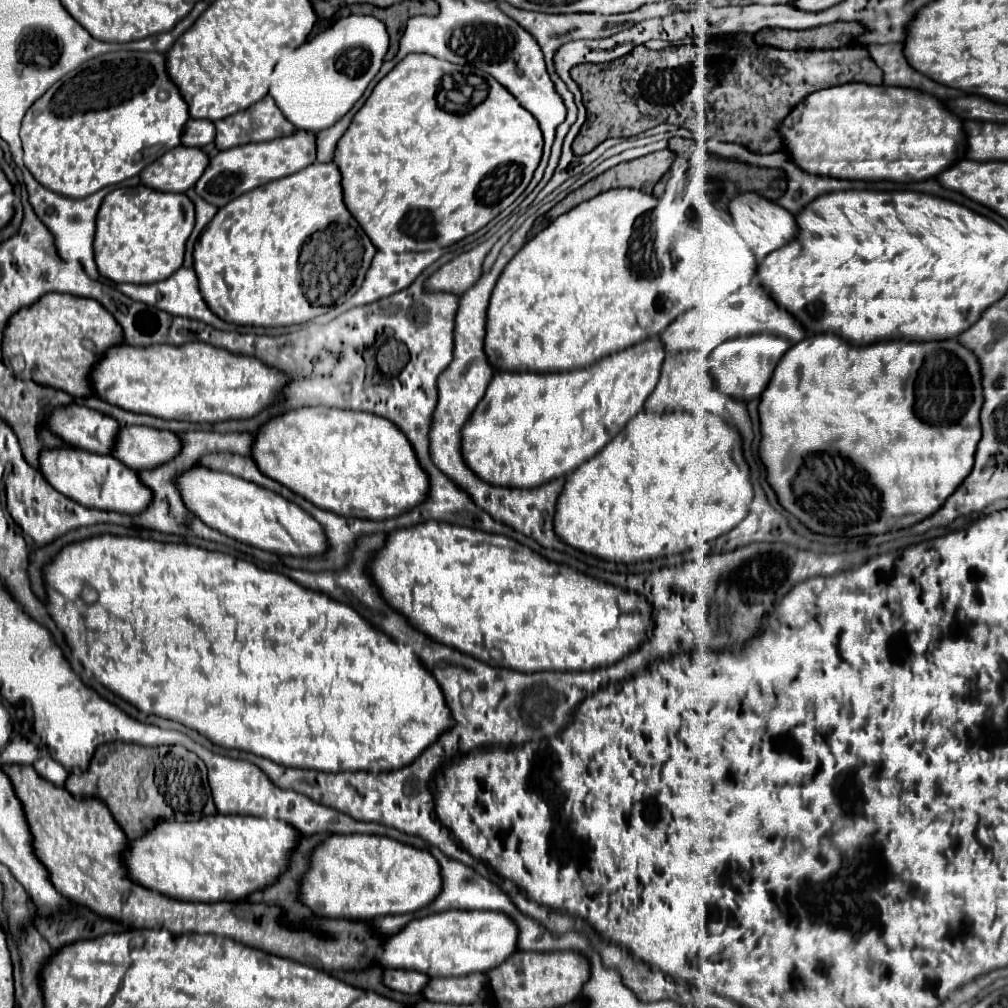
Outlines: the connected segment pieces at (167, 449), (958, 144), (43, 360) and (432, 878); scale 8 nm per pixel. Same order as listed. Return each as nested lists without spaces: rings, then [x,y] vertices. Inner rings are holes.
[[[125,426],[117,432],[117,446],[111,456],[131,470],[145,470],[171,460],[179,450],[181,442],[173,432],[147,426]]]
[[[843,84],[813,92],[779,126],[783,150],[805,172],[863,182],[921,182],[965,158],[961,120],[941,100],[911,88]]]
[[[49,292],[39,302],[15,312],[3,330],[3,358],[21,354],[25,358],[23,376],[71,396],[91,396],[89,372],[103,356],[103,350],[121,344],[123,330],[115,318],[91,298]]]
[[[331,834],[313,848],[309,870],[299,882],[299,900],[315,916],[345,918],[345,920],[373,920],[387,914],[407,914],[431,904],[441,888],[439,864],[427,850],[401,844],[387,836],[375,834]]]

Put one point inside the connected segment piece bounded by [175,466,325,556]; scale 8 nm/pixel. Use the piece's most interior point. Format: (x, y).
(239, 509)

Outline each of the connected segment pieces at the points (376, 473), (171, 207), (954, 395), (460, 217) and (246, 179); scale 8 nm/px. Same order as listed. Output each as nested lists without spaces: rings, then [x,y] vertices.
[[[303,406],[269,418],[253,436],[255,448],[251,448],[251,458],[265,476],[303,496],[317,508],[339,516],[367,520],[393,518],[421,504],[429,490],[427,474],[421,470],[409,440],[403,432],[393,428],[391,422],[375,414],[327,406]]]
[[[147,186],[117,188],[109,192],[97,214],[93,242],[99,274],[117,284],[155,284],[169,278],[183,264],[185,242],[193,224],[195,208],[185,194],[155,192]]]
[[[817,334],[793,344],[783,358],[779,360],[765,392],[759,402],[759,418],[761,418],[761,444],[759,458],[767,470],[767,482],[777,494],[779,504],[795,516],[805,528],[823,536],[875,536],[891,530],[901,530],[925,520],[933,512],[937,512],[945,500],[955,492],[955,488],[965,480],[965,476],[973,468],[973,454],[977,442],[981,440],[981,422],[979,410],[983,404],[983,388],[981,388],[981,368],[971,350],[961,346],[957,340],[943,342],[907,342],[907,340],[885,340],[871,346],[851,346],[839,336],[833,334]]]
[[[409,54],[405,56],[379,84],[373,88],[371,96],[365,100],[361,110],[353,116],[347,132],[339,138],[333,154],[333,162],[341,172],[341,186],[343,186],[343,200],[351,216],[359,222],[363,232],[371,238],[377,250],[383,252],[425,252],[435,248],[447,248],[457,244],[469,234],[475,234],[485,224],[489,224],[499,212],[511,206],[527,188],[533,178],[533,172],[541,160],[543,152],[543,136],[539,130],[537,120],[503,88],[493,76],[473,70],[469,66],[457,66],[447,60],[439,60],[429,54]]]
[[[297,130],[291,136],[283,136],[271,142],[257,142],[257,144],[245,144],[235,146],[229,150],[219,152],[209,160],[209,166],[205,168],[203,176],[195,184],[197,196],[201,196],[205,202],[223,208],[233,198],[263,186],[271,180],[285,178],[289,174],[295,174],[309,166],[315,160],[315,136],[305,130]]]

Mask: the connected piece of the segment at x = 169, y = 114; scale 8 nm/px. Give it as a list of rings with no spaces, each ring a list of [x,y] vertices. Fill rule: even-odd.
[[[109,52],[83,62],[75,72],[57,80],[27,110],[21,124],[23,162],[33,178],[51,192],[67,198],[85,198],[105,186],[119,184],[139,174],[167,150],[179,146],[185,122],[189,120],[187,104],[169,80],[165,58],[159,52]]]

